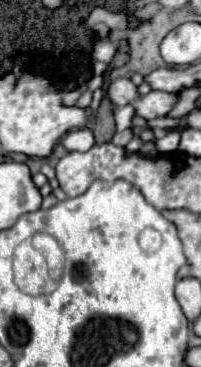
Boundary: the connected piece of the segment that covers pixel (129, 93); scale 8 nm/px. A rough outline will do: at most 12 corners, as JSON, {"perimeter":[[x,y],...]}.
{"perimeter":[[129,78],[107,86],[107,96],[115,106],[127,106],[139,98]]}

